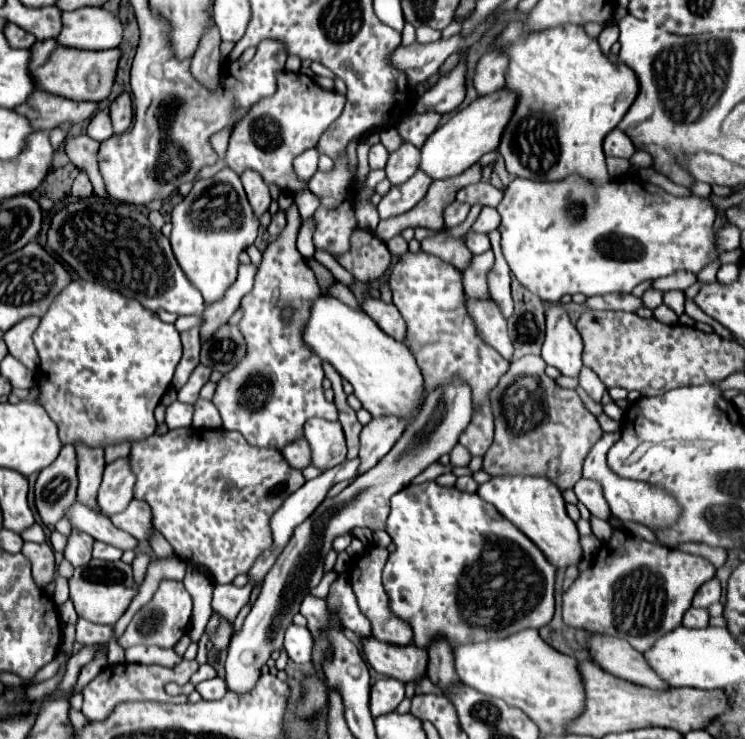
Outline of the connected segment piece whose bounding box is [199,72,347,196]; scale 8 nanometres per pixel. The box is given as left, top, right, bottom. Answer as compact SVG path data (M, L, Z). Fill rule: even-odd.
M283 72L283 76L279 76L279 88L275 96L261 100L257 108L253 108L245 116L245 120L239 122L239 128L235 128L235 132L231 134L225 160L219 160L215 166L203 168L203 172L199 172L199 178L211 178L223 168L231 168L239 176L245 170L253 170L265 180L267 186L277 184L283 194L295 196L297 192L305 190L307 184L295 174L293 160L305 150L317 146L321 134L341 116L345 102L345 96L323 90L307 74Z

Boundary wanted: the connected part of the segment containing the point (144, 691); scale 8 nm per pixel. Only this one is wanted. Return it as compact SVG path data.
M183 660L173 668L165 668L160 665L142 665L138 663L122 663L105 667L91 682L82 690L83 714L89 722L101 722L105 720L117 704L121 702L187 702L185 694L169 696L165 692L165 684L175 682L179 686L187 684L193 672L197 672L199 664L195 660Z

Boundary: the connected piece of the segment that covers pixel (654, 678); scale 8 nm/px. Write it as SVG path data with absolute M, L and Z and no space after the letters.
M593 634L589 640L589 650L593 660L603 670L607 670L609 674L615 674L617 678L623 678L653 690L671 688L663 678L659 678L659 674L655 674L655 670L647 664L643 654L637 652L631 644L627 644L627 640Z

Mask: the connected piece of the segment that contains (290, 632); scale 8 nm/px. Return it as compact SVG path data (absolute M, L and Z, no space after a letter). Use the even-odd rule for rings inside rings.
M291 624L285 632L285 650L295 664L309 664L313 658L313 636L307 628Z

